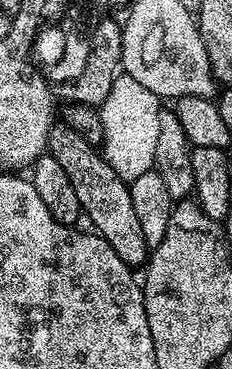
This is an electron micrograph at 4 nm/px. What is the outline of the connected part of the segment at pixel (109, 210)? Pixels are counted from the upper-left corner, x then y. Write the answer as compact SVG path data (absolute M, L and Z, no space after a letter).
M56 121L52 125L47 137L46 153L51 154L53 160L61 164L65 176L69 176L73 192L77 192L80 211L95 225L92 226L94 233L104 238L127 266L142 267L149 257L149 248L145 244L145 236L141 236L141 224L133 209L130 185L120 178L102 153L89 144L83 133L75 132L63 121Z

